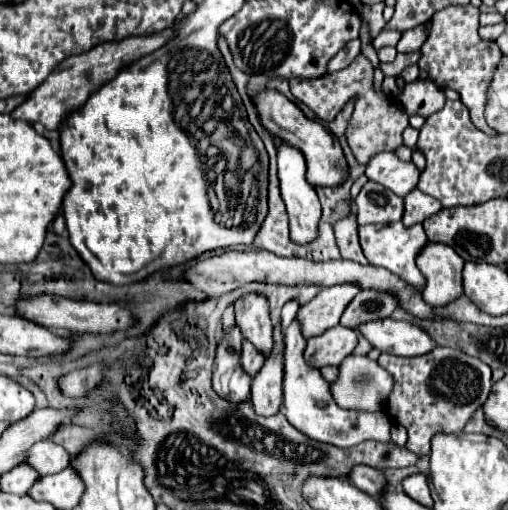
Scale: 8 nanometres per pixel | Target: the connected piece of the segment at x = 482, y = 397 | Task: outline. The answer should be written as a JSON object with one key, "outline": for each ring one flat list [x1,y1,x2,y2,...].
{"outline":[[437,346,431,352,413,358,381,354,377,362,393,378,387,416,407,428,409,440,405,448,417,456,429,456,433,434,463,430,475,410,485,404,491,390,491,368,479,358,467,356,455,348]]}

